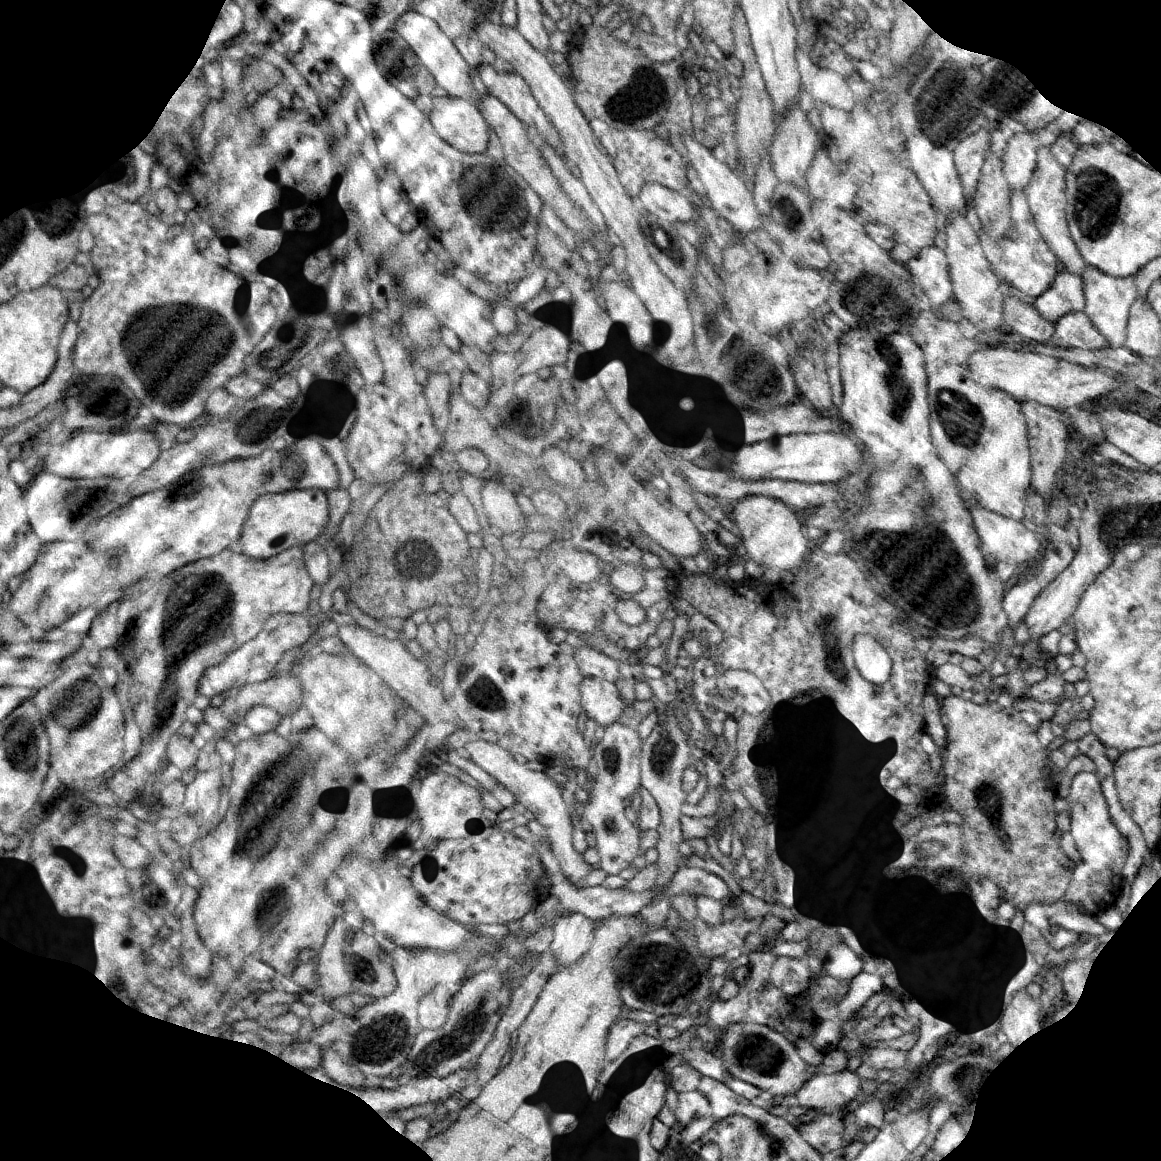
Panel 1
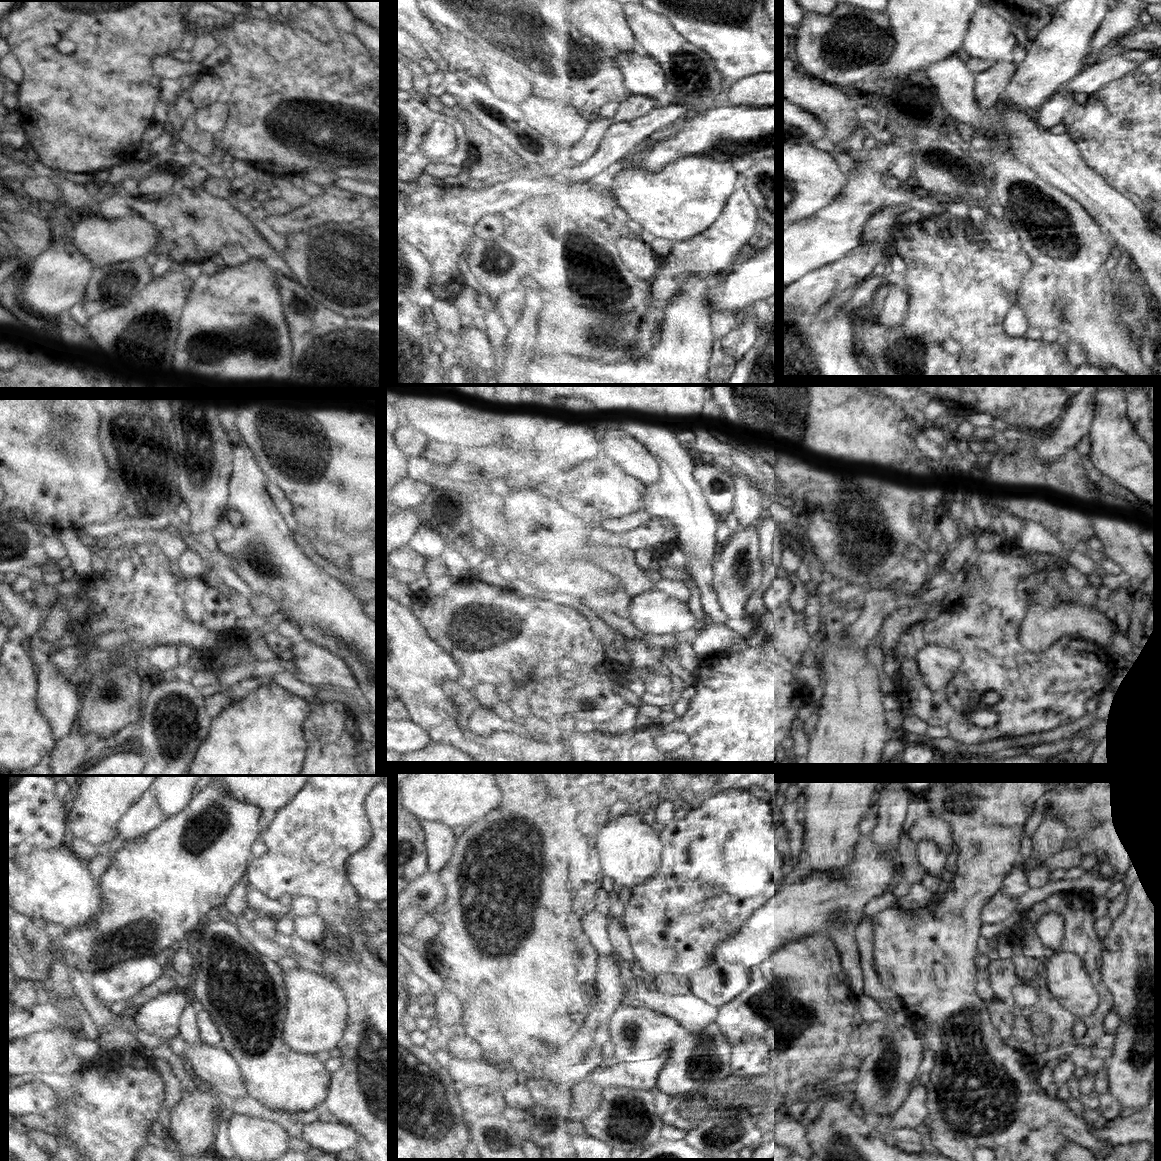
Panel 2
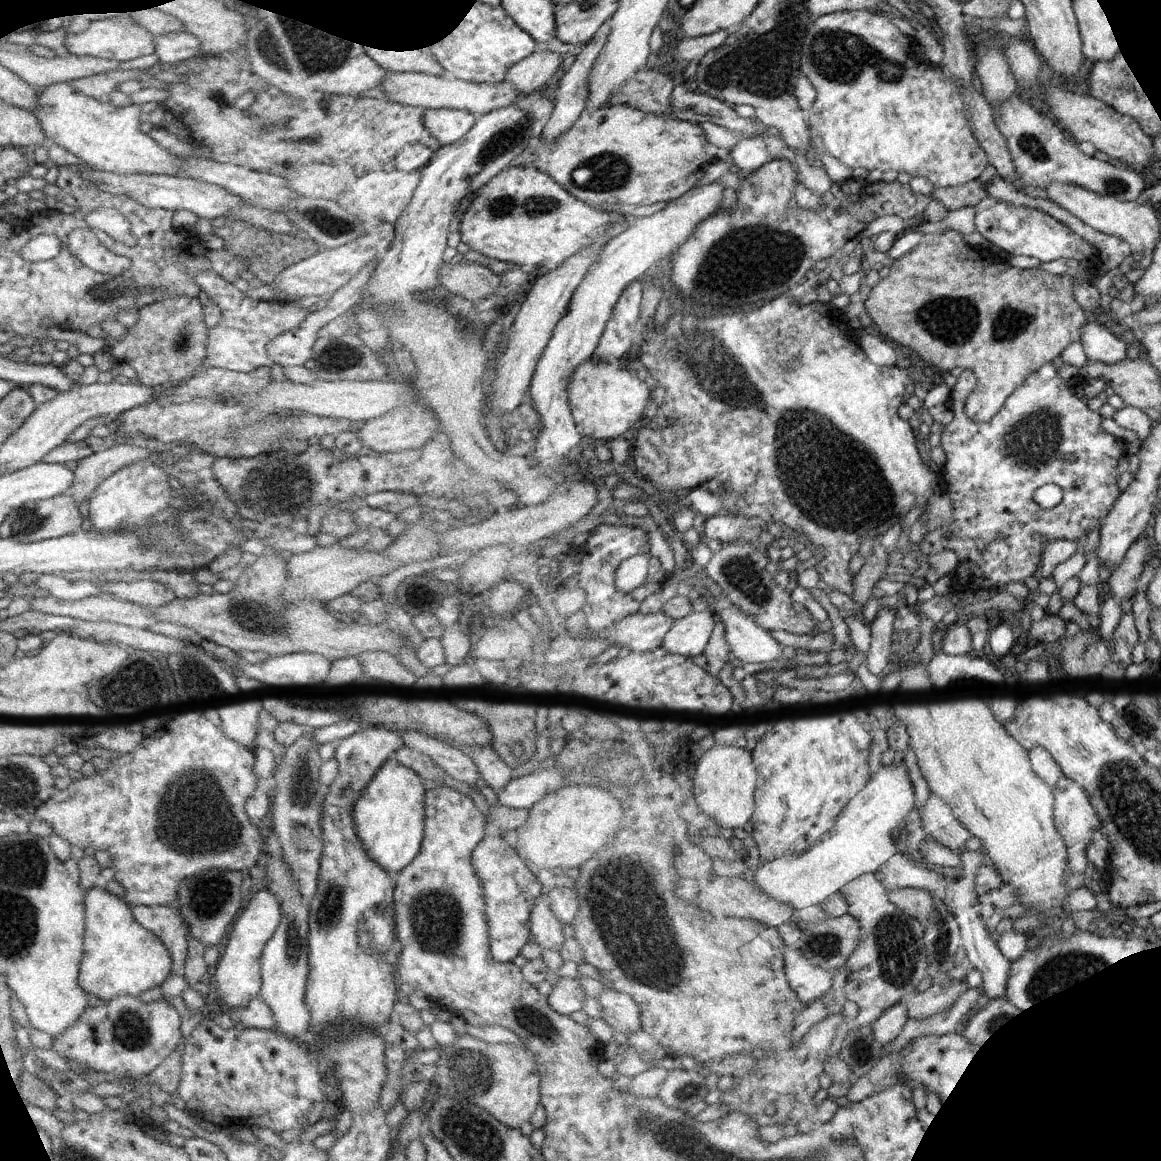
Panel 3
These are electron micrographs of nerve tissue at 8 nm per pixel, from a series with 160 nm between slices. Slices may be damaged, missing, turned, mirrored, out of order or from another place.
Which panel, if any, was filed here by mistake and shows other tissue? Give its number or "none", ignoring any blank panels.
none

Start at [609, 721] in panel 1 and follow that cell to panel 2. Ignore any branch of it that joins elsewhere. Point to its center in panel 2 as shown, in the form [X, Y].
[655, 613]

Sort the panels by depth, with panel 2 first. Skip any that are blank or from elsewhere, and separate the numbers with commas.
2, 3, 1

